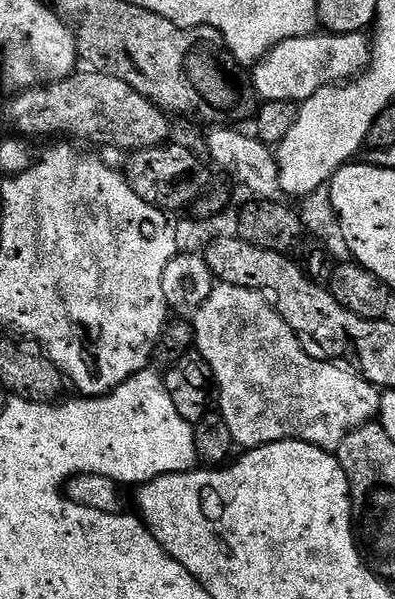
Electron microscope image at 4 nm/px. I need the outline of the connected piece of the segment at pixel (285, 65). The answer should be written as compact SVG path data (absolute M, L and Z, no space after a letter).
M352 31L346 35L314 33L295 37L275 45L252 68L251 87L266 103L287 101L300 105L319 93L319 89L344 84L360 75L369 65L370 54L371 39L365 31Z

